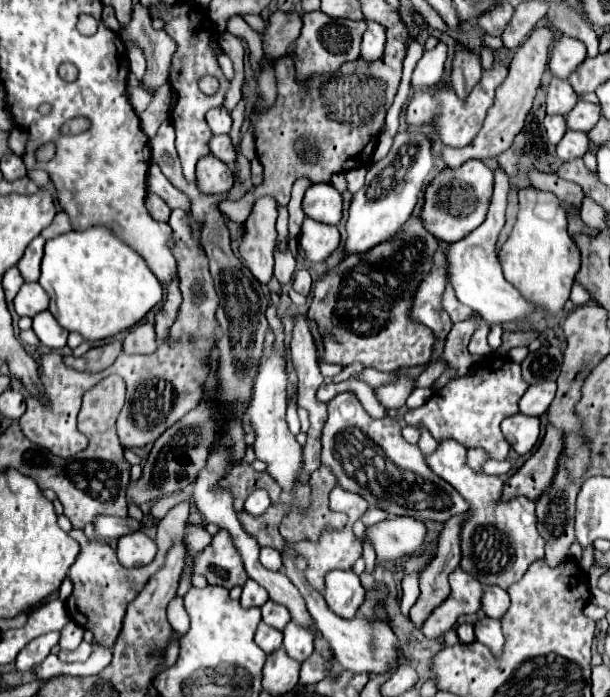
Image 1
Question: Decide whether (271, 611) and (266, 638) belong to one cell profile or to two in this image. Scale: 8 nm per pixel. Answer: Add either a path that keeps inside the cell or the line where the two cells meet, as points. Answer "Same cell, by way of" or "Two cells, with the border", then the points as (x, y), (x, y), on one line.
Two cells, with the border (261, 620), (264, 621), (264, 623), (274, 626), (276, 629), (282, 631)

